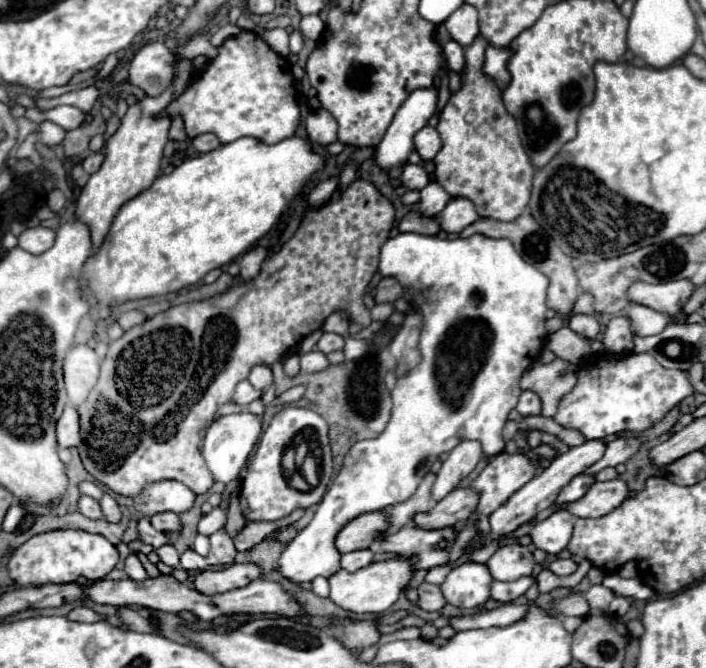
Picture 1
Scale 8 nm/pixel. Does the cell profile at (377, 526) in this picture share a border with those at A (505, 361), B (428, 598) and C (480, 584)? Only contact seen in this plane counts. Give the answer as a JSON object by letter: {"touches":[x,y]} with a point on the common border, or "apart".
{"A":{"touches":[348,523]},"B":"apart","C":"apart"}

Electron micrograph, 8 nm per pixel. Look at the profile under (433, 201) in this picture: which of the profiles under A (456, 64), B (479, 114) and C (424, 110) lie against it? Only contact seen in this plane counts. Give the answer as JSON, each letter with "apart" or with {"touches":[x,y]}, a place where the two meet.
{"A":"apart","B":{"touches":[444,188]},"C":"apart"}

